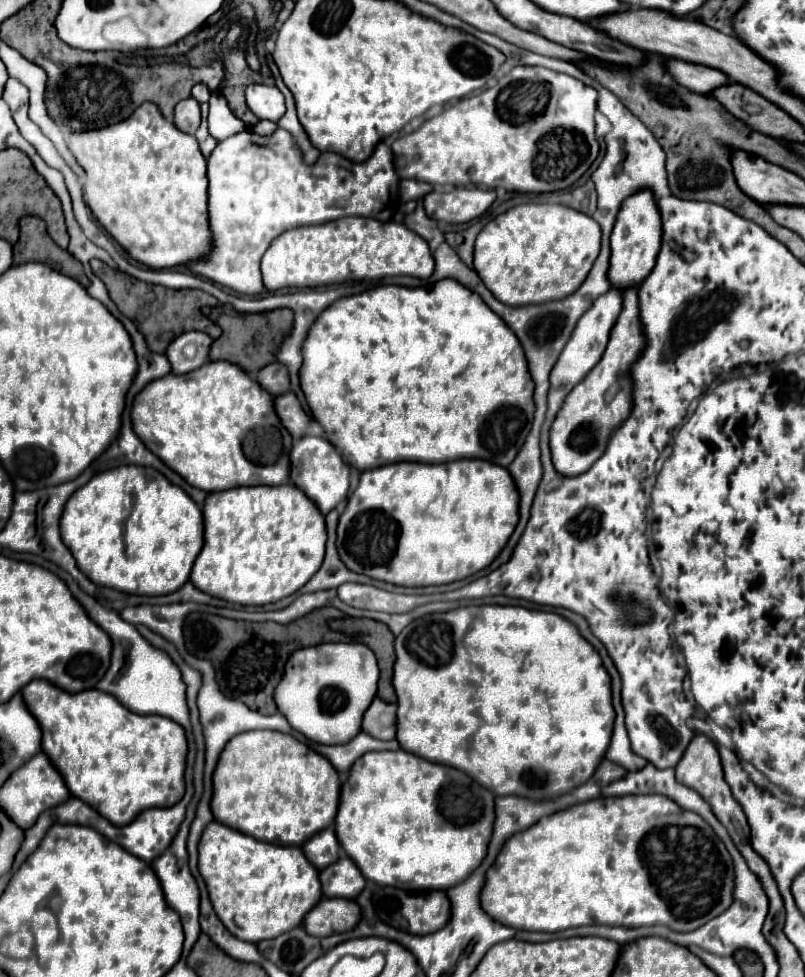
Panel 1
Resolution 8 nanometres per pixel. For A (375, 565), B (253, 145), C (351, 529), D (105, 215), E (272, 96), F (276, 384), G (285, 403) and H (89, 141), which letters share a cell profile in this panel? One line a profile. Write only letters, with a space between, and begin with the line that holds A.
A C
B
D H
E
F
G

